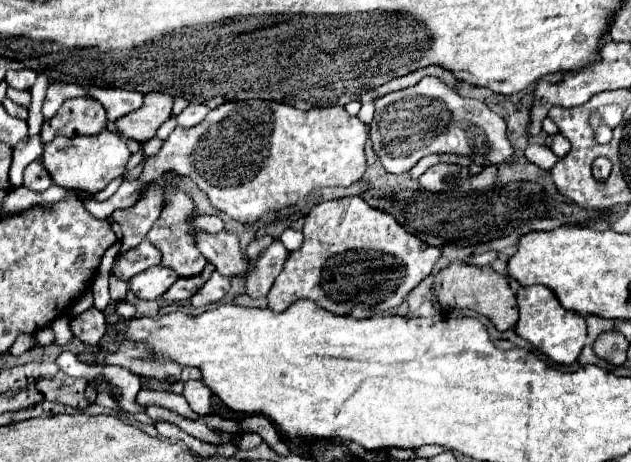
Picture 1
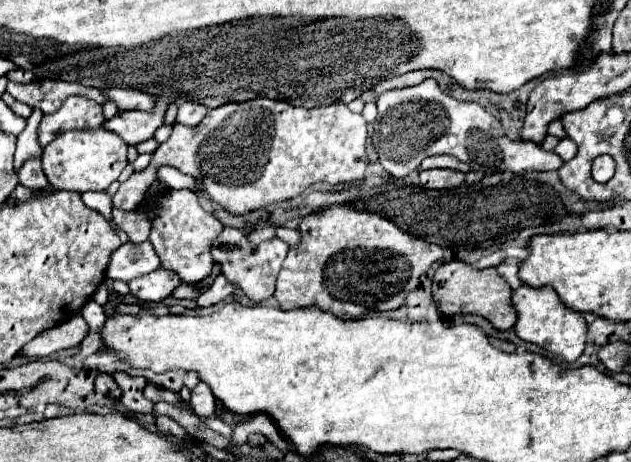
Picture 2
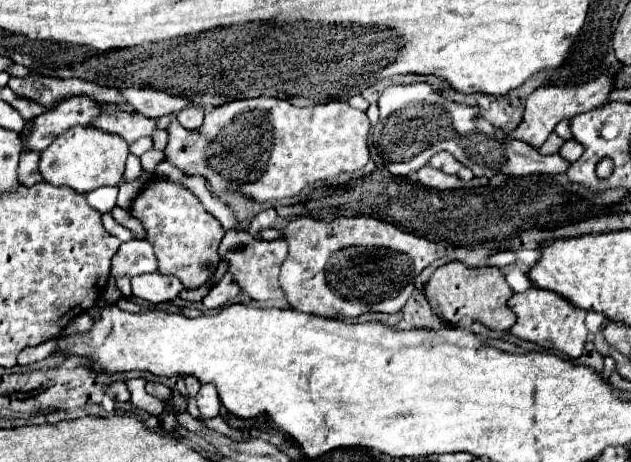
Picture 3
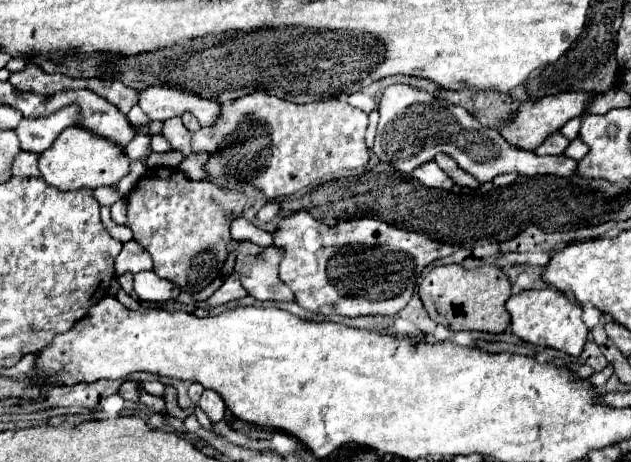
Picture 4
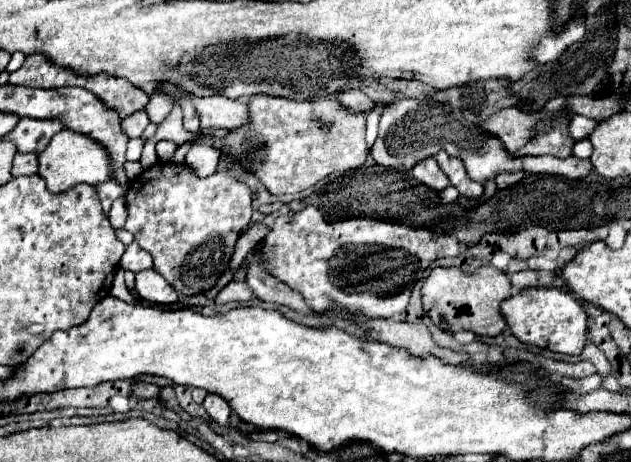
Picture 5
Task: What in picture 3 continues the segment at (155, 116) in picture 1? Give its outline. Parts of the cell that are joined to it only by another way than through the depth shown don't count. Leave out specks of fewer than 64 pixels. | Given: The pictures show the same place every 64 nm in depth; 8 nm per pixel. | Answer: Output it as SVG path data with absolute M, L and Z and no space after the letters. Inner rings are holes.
M112 110L112 112L100 112L96 118L92 118L90 126L98 128L102 132L108 132L108 134L118 134L128 144L132 144L134 140L138 140L142 136L150 136L152 130L156 128L156 120L148 120L140 114Z

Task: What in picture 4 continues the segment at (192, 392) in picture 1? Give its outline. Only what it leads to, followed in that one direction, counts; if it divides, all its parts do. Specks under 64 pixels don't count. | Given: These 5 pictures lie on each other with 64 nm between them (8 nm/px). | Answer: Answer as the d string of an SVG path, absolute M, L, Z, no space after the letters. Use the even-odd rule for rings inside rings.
M204 390L198 406L208 414L208 418L212 422L220 422L224 418L224 412L226 412L226 404L222 400L222 396L218 396L216 392L212 390Z

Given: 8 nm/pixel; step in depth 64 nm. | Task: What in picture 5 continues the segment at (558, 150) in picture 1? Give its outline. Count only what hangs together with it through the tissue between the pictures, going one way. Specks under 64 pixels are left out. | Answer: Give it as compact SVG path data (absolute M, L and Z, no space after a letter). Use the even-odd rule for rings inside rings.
M580 140L580 142L576 142L574 144L574 156L578 156L578 158L590 158L592 156L592 152L594 152L594 148L592 148L592 142L588 142L588 140Z

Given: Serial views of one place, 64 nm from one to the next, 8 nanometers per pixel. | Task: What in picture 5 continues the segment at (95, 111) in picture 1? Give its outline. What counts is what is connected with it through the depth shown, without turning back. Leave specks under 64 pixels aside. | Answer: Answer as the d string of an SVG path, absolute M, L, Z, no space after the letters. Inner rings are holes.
M20 120L12 132L4 136L4 140L12 142L18 152L42 152L52 136L60 132L58 120Z

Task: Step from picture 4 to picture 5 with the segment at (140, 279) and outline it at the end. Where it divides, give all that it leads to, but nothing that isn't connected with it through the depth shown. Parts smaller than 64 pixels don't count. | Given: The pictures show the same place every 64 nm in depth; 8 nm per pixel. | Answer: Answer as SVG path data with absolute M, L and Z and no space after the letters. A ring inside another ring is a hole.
M142 270L136 274L136 292L142 300L152 304L174 304L178 302L176 292L168 288L168 282L154 270Z

